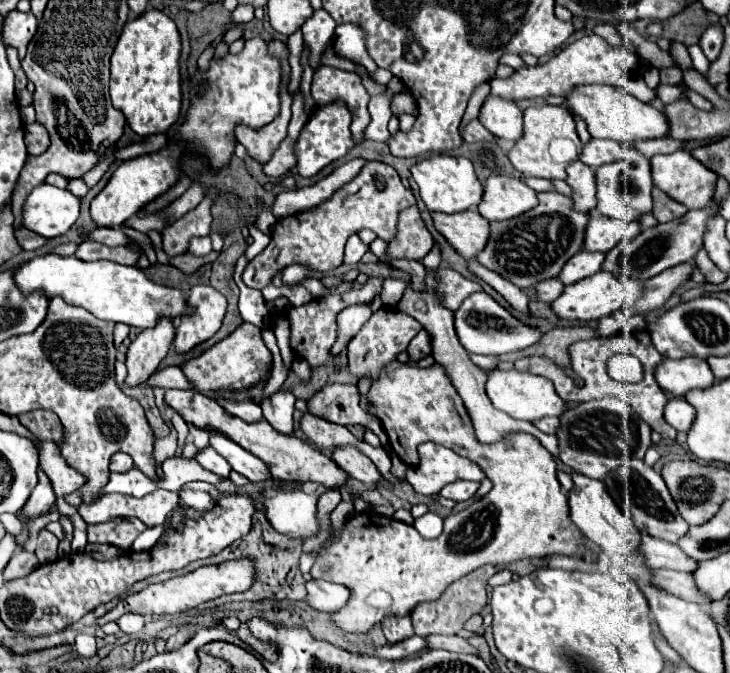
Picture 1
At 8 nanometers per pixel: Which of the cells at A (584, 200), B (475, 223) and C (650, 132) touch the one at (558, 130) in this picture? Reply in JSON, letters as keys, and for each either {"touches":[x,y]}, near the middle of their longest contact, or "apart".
{"A":{"touches":[567,165]},"B":"apart","C":{"touches":[569,109]}}

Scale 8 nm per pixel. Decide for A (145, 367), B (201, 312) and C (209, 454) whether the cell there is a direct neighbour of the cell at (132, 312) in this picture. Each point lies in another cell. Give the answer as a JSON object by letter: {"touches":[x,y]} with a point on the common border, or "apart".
{"A":{"touches":[158,321]},"B":{"touches":[186,309]},"C":"apart"}

